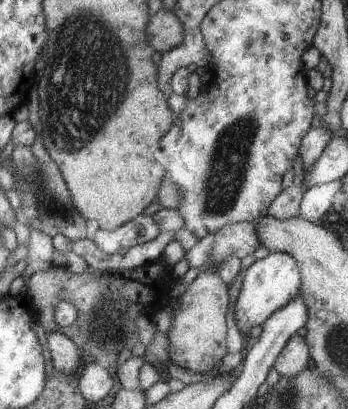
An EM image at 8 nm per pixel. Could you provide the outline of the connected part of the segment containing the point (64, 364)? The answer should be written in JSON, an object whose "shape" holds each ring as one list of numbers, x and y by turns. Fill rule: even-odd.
{"shape":[[49,332,45,336,50,350,52,368,64,375,77,376,81,364,76,343,63,333]]}

